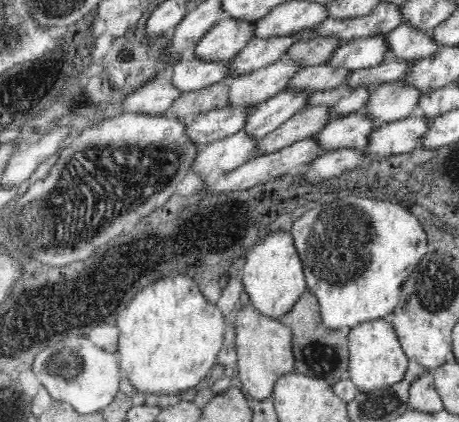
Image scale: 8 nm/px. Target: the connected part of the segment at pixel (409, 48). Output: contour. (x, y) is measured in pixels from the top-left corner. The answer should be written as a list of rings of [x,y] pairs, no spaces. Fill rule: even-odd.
[[[403,22],[386,35],[391,55],[405,58],[405,60],[415,61],[431,57],[441,46],[435,40],[432,30],[419,29],[409,22]]]

